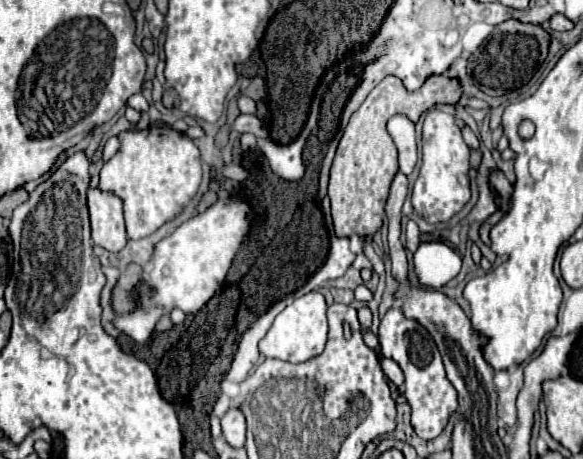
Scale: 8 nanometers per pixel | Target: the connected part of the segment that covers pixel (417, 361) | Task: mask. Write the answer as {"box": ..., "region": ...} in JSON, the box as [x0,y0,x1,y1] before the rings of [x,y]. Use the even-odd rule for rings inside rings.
{"box":[377,307,457,439],"region":[[[393,307],[385,313],[377,337],[379,337],[383,357],[393,359],[405,375],[405,397],[413,409],[411,425],[415,433],[421,439],[435,439],[445,429],[451,413],[455,413],[457,409],[457,391],[445,377],[443,361],[441,355],[437,355],[437,347],[433,339],[419,323],[407,319],[401,307]]]}

